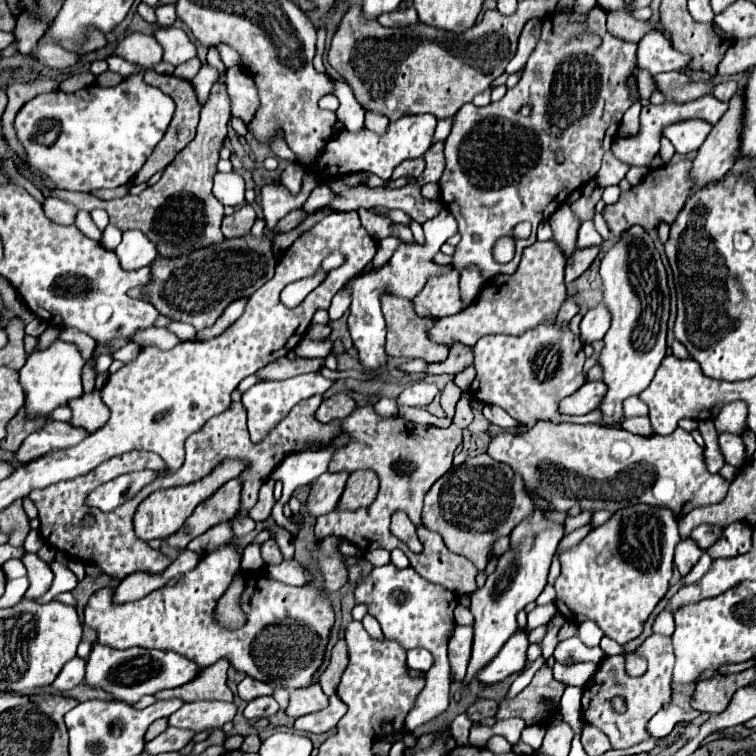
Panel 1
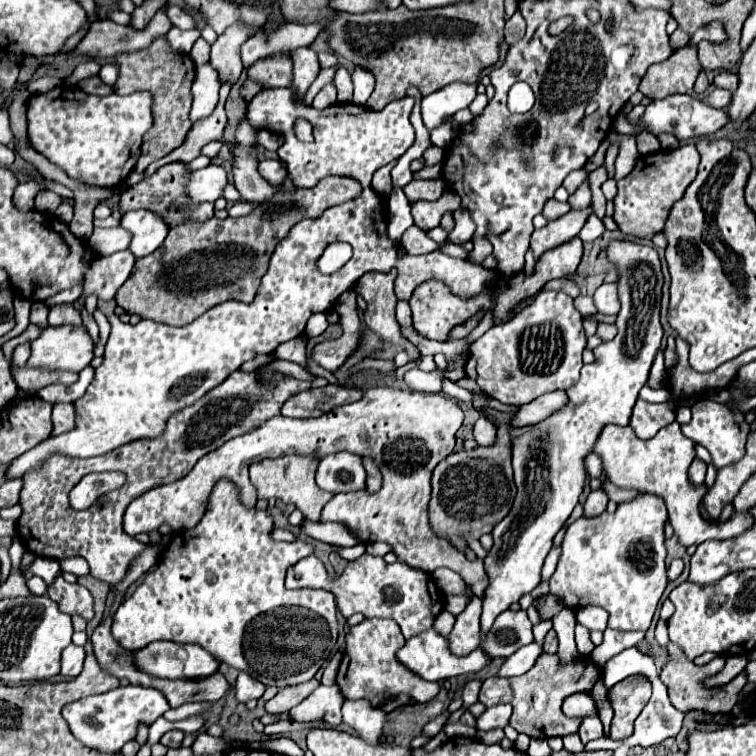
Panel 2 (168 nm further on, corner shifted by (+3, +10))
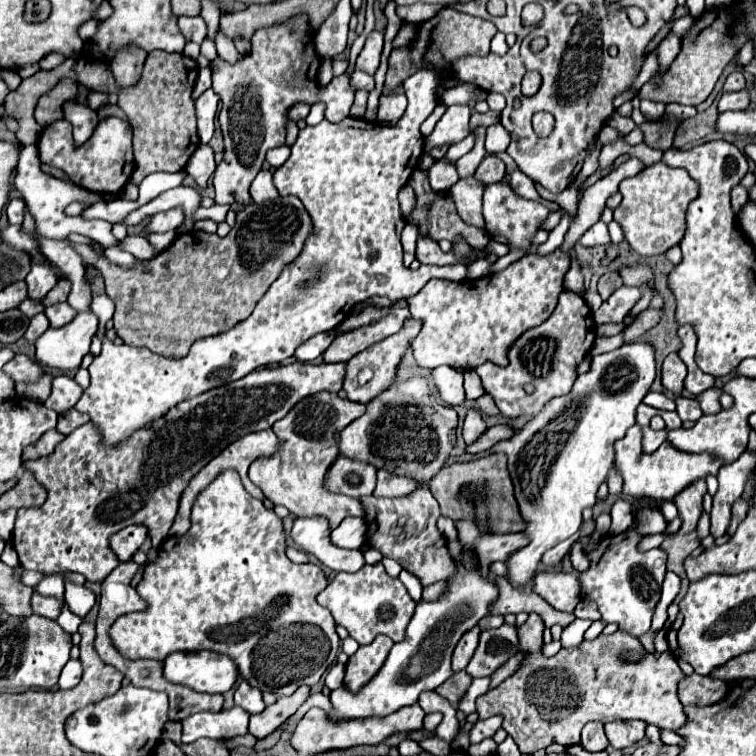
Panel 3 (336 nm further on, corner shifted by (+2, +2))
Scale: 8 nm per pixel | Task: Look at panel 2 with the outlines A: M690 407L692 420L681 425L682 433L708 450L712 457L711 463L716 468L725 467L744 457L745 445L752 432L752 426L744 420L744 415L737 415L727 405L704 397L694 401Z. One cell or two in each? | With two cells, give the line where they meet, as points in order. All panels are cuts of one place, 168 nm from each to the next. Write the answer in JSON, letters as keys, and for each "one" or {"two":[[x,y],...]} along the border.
{"A":"one"}

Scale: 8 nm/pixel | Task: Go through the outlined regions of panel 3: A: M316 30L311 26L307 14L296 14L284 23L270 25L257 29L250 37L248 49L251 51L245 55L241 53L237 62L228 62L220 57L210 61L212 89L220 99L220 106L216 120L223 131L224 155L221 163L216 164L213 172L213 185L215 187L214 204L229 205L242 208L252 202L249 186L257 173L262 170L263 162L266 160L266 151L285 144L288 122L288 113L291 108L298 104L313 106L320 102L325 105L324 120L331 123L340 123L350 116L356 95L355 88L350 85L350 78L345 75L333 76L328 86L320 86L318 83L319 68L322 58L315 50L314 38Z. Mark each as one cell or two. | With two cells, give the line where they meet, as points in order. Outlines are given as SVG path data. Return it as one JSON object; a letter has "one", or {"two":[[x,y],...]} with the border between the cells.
{"A":"one"}

